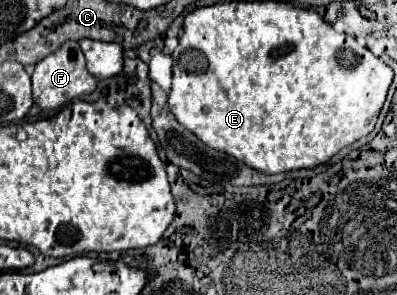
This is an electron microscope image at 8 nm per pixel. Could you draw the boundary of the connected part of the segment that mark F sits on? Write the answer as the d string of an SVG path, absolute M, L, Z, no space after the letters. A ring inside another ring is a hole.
M74 40L64 42L56 52L52 52L44 60L40 60L36 64L34 74L32 74L32 90L34 90L34 102L40 108L48 108L48 110L60 108L66 102L70 102L72 98L94 92L96 78L86 70L86 62L84 62L84 54L80 50L80 44Z

